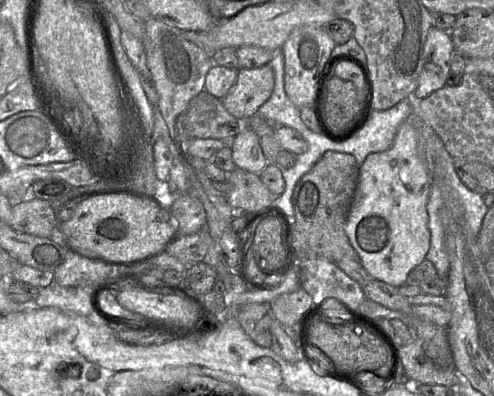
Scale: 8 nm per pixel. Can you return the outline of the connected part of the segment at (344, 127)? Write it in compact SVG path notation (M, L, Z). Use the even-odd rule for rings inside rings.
M331 76L324 90L322 116L336 134L347 135L365 117L367 94L360 94L355 84Z

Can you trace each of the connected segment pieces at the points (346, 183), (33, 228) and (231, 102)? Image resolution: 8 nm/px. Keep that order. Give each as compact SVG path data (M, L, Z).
M327 151L298 181L292 196L295 212L292 237L298 260L325 258L334 263L359 260L345 232L359 170L360 165L353 155Z
M33 198L12 207L9 225L18 232L49 238L58 218L49 201Z
M269 64L259 68L238 69L237 79L222 98L227 111L239 120L248 120L258 113L259 108L270 98L274 88L274 73Z

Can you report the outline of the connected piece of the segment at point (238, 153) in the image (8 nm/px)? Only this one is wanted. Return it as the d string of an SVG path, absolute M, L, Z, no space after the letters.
M244 122L243 130L232 139L232 156L237 168L260 173L269 164L257 134Z

